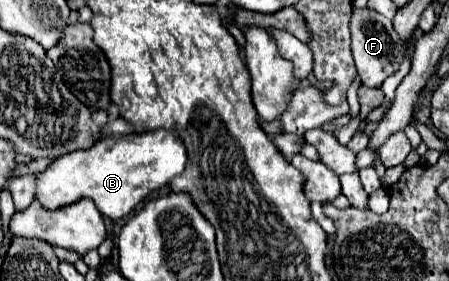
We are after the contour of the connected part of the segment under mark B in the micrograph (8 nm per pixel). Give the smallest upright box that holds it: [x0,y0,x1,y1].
[35,129,187,221]

